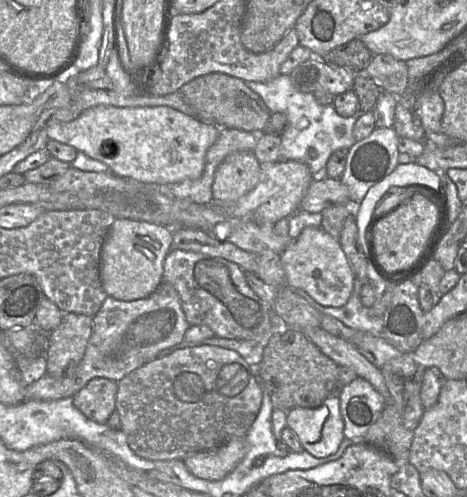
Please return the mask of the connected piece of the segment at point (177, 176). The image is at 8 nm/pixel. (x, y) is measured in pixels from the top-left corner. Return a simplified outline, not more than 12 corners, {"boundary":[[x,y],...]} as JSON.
{"boundary":[[169,106],[90,107],[49,140],[146,184],[197,179],[221,128]]}

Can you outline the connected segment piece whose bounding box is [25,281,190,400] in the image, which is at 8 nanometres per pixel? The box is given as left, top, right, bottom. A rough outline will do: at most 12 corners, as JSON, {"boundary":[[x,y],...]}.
{"boundary":[[166,282],[107,296],[72,376],[44,374],[25,400],[58,400],[118,382],[181,342],[190,324]]}

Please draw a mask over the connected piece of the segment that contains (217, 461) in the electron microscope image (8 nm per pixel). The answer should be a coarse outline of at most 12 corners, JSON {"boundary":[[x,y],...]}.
{"boundary":[[244,438],[184,460],[195,477],[219,481],[242,461]]}

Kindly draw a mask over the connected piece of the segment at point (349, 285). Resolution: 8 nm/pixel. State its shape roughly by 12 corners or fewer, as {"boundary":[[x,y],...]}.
{"boundary":[[308,226],[281,253],[286,285],[344,305],[355,273],[339,240]]}

